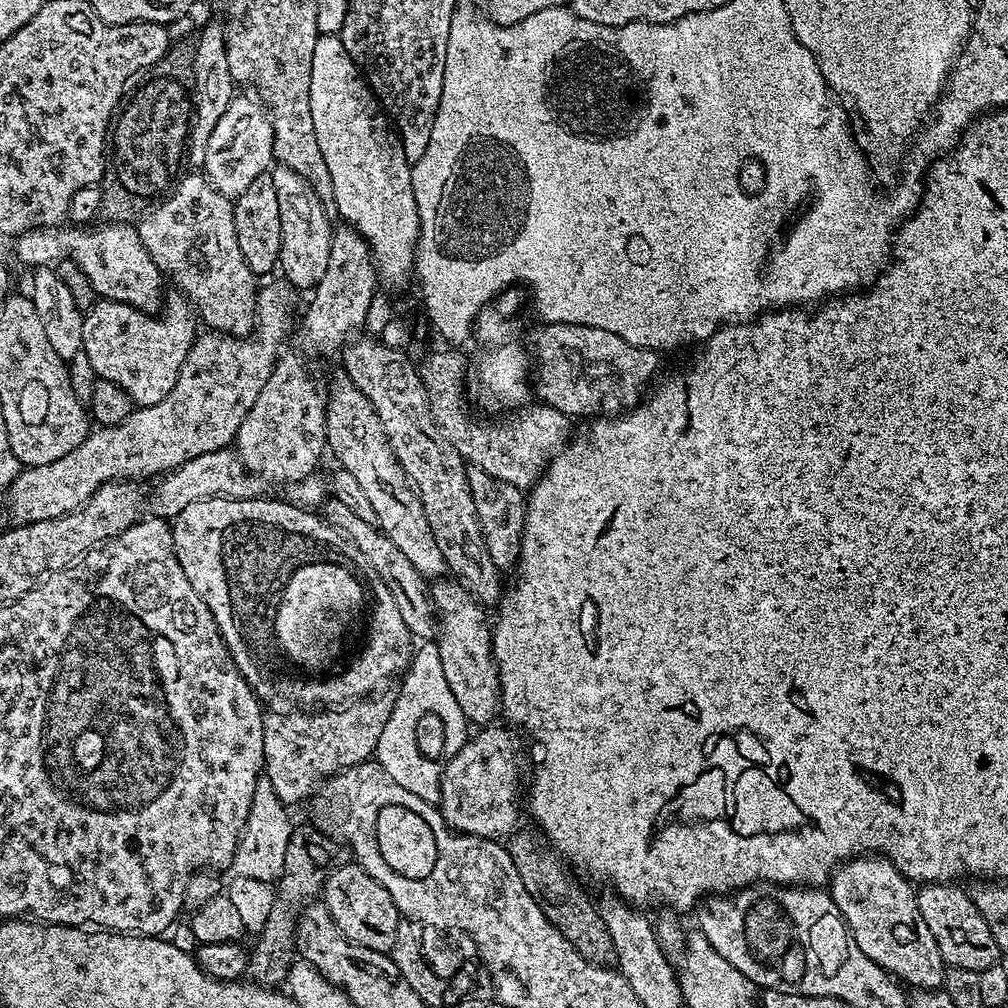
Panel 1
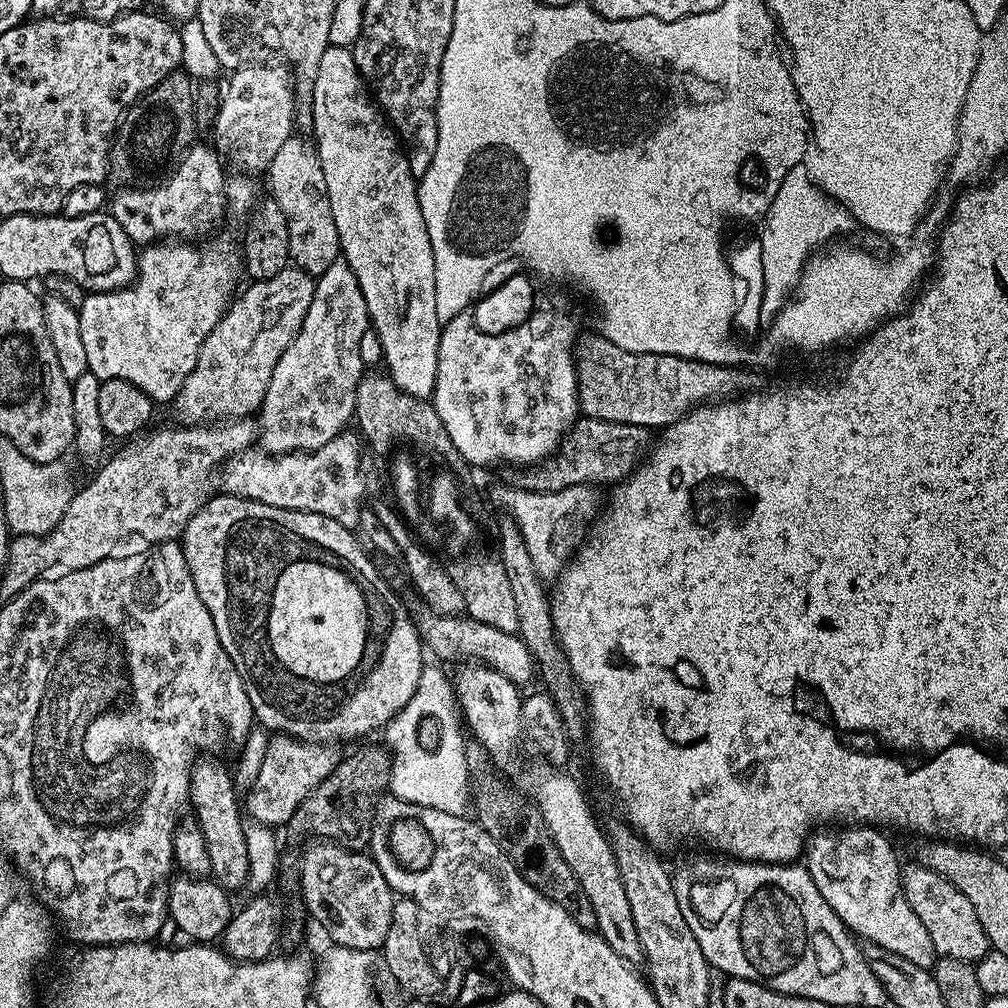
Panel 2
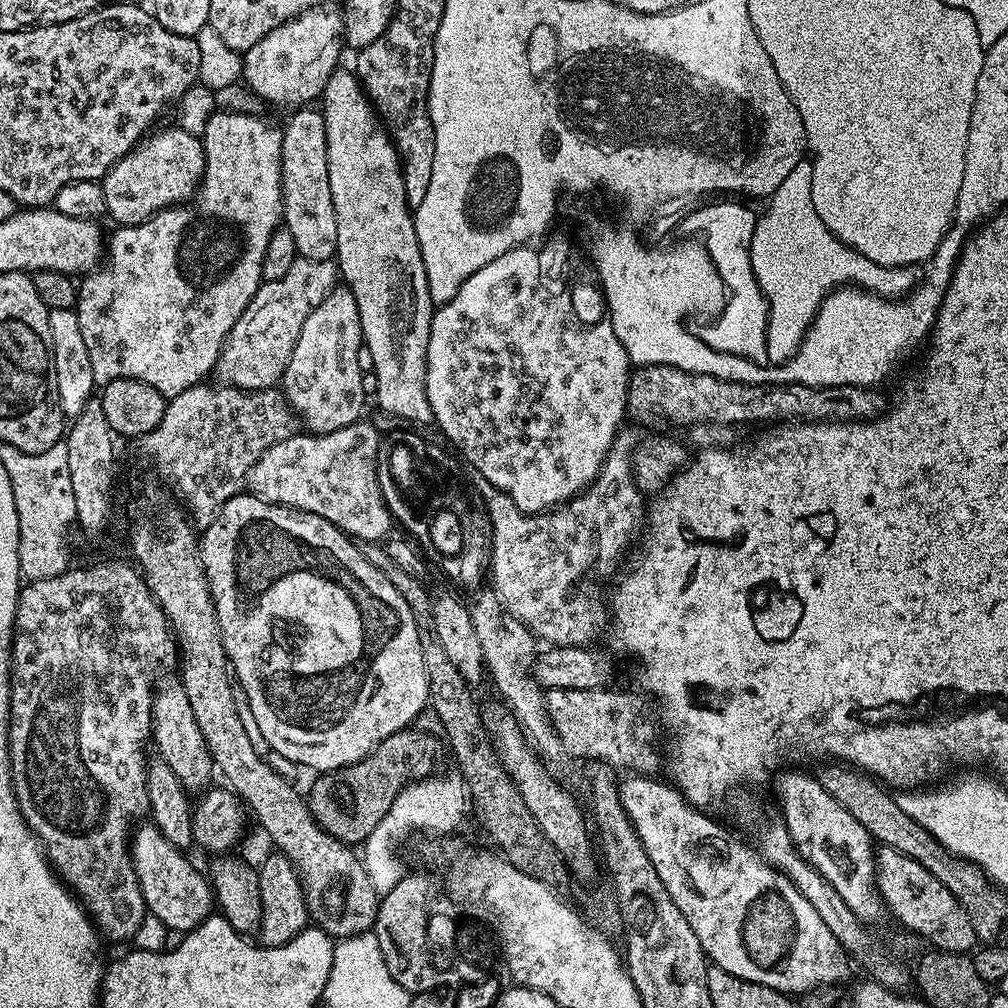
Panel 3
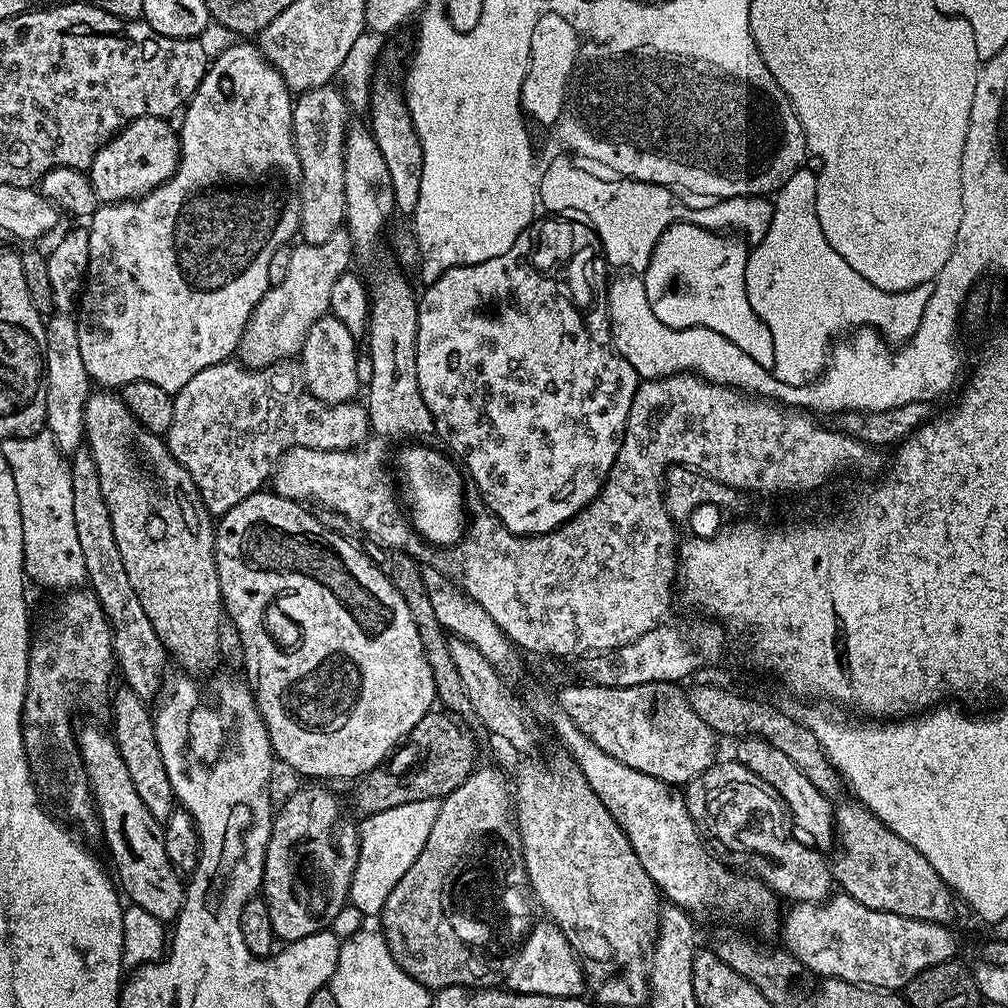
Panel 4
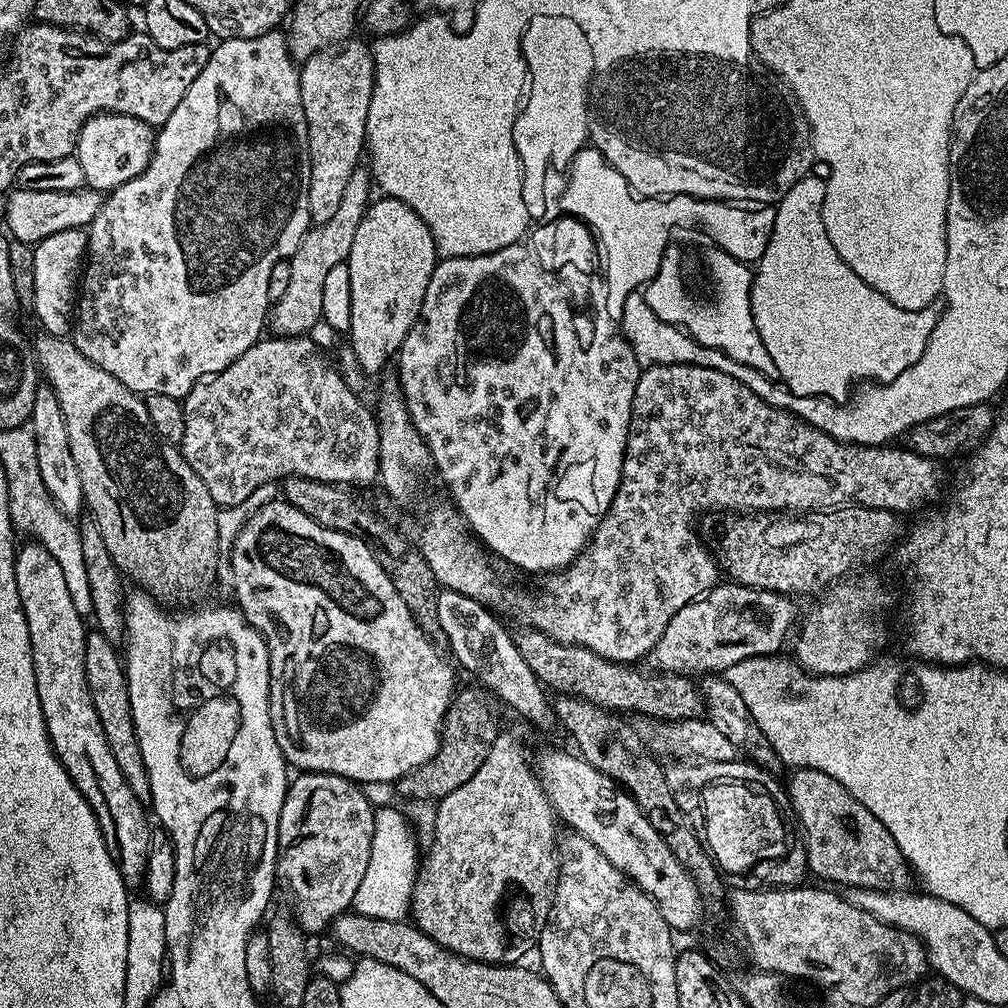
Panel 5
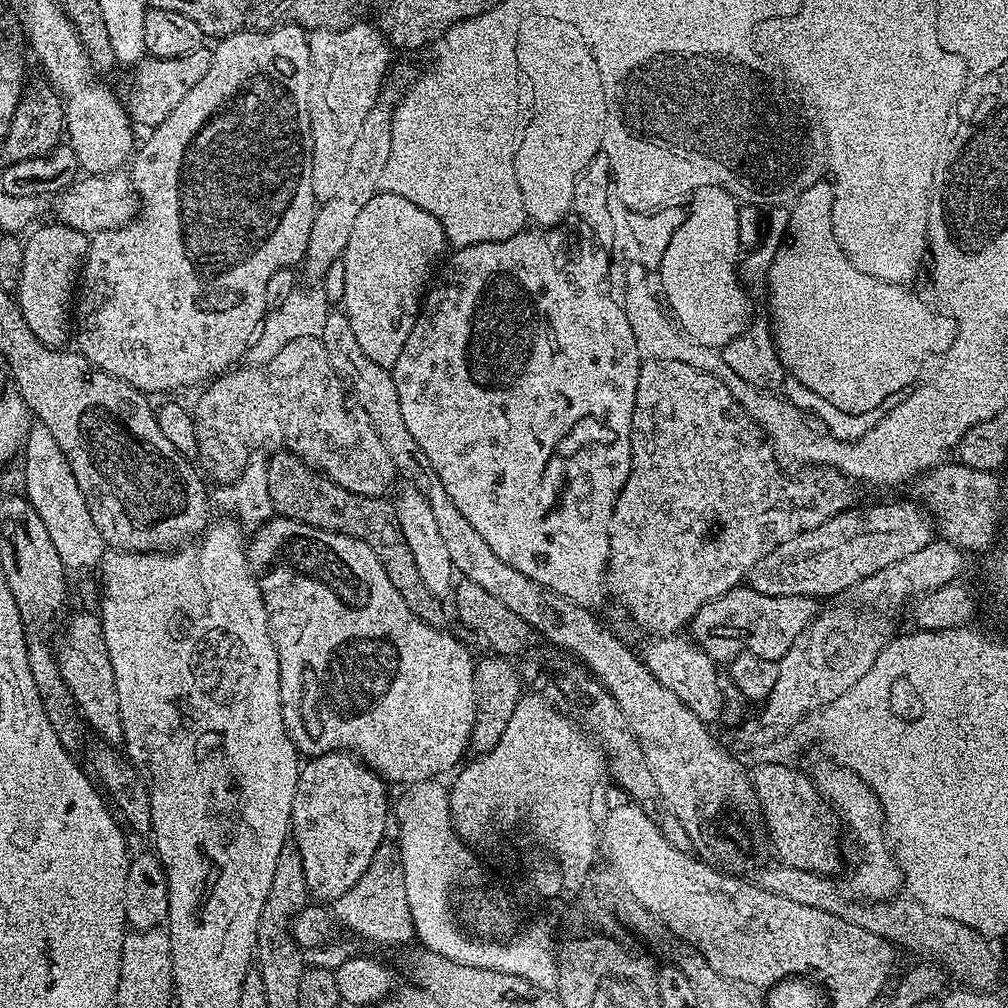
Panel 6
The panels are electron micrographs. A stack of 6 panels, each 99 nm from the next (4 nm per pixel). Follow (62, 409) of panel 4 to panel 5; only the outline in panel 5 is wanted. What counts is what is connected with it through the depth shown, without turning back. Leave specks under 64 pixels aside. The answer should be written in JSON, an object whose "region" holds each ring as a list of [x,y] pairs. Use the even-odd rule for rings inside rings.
{"region":[[[47,386],[37,387],[30,423],[34,430],[34,438],[37,440],[38,469],[39,473],[42,474],[42,481],[45,483],[46,490],[57,507],[64,512],[65,516],[76,518],[76,515],[82,512],[82,509],[85,507],[82,482],[78,478],[78,466],[74,466],[74,454],[70,454],[70,442],[66,434],[66,418],[62,418],[62,406],[58,406],[58,398],[52,388]]]}

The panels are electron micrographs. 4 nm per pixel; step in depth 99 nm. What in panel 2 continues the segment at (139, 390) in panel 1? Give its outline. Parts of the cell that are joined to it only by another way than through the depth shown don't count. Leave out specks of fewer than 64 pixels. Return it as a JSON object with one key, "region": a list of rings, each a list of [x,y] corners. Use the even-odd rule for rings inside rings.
{"region":[[[213,238],[205,239],[203,242],[157,242],[154,244],[147,245],[139,253],[138,263],[136,266],[136,278],[128,285],[127,288],[119,288],[117,292],[88,292],[84,297],[82,306],[80,307],[80,325],[82,326],[82,343],[86,349],[86,362],[88,363],[88,371],[93,372],[94,375],[98,377],[99,380],[109,380],[110,378],[122,378],[126,382],[134,382],[134,386],[138,386],[138,390],[142,390],[150,397],[153,402],[157,405],[164,404],[167,402],[175,401],[176,396],[182,390],[182,386],[186,382],[186,378],[190,374],[190,370],[194,370],[194,362],[198,362],[198,354],[202,350],[202,342],[206,342],[206,338],[210,334],[210,330],[214,330],[214,326],[218,326],[218,322],[224,317],[225,312],[228,311],[229,304],[232,303],[234,297],[237,295],[238,287],[236,288],[236,283],[239,282],[240,276],[242,280],[242,252],[238,247],[237,241],[236,244],[232,240],[212,240]]]}

